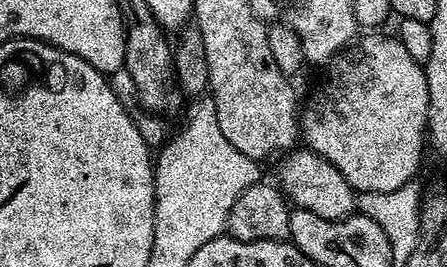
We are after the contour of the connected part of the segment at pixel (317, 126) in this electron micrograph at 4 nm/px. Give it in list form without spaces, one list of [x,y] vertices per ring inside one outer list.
[[[383,33],[364,34],[358,42],[348,47],[346,51],[336,55],[326,68],[326,71],[328,70],[327,80],[324,81],[323,88],[312,97],[311,104],[308,107],[304,106],[301,111],[302,142],[310,150],[316,151],[321,157],[325,157],[325,161],[329,161],[329,165],[336,167],[341,173],[341,177],[345,177],[345,181],[349,181],[349,185],[357,193],[371,191],[375,195],[377,193],[389,193],[393,189],[401,189],[401,185],[412,182],[416,178],[415,174],[419,171],[419,162],[423,159],[423,143],[425,147],[425,140],[429,135],[427,130],[429,85],[427,84],[426,70],[417,61],[413,61],[413,57],[409,57],[409,52],[405,50],[405,45],[401,45],[398,37],[391,36],[390,39],[387,35],[379,34]]]

